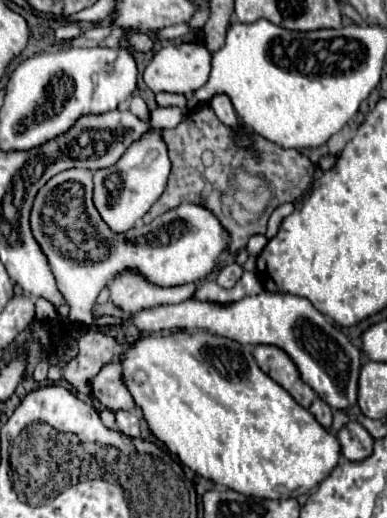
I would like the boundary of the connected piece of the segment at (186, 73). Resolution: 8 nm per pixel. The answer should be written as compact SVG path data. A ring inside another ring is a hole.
M180 43L180 45L164 45L158 49L144 71L144 81L148 89L154 93L168 91L168 93L182 93L190 95L200 89L210 75L210 53L202 43Z

